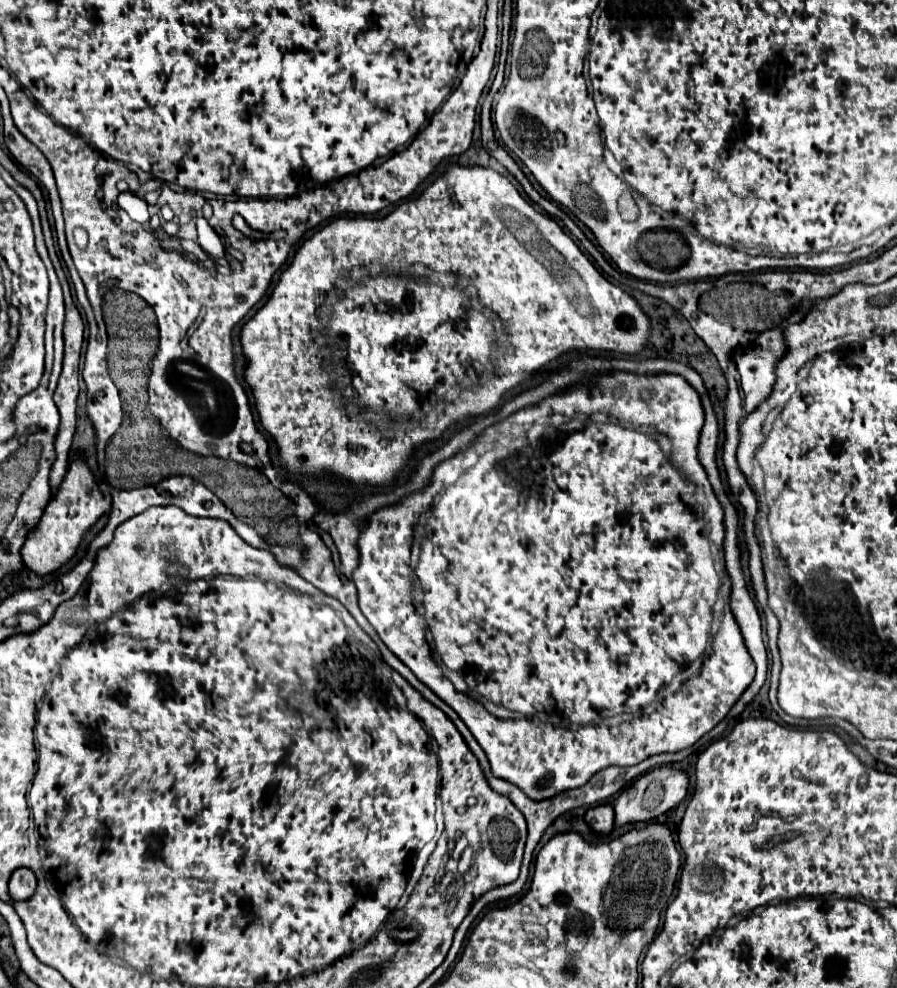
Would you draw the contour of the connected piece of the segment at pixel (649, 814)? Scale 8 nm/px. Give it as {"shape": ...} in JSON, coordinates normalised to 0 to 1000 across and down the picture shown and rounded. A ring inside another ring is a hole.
{"shape":[[[735,775],[728,777],[726,781],[717,783],[712,789],[706,791],[706,796],[697,798],[686,810],[683,810],[683,818],[686,818],[686,834],[699,834],[699,832],[721,832],[726,828],[732,828],[735,824],[744,822],[746,818],[750,818],[753,814],[757,814],[764,806],[766,806],[766,798],[768,798],[768,785],[766,781],[750,777],[750,775]]]}

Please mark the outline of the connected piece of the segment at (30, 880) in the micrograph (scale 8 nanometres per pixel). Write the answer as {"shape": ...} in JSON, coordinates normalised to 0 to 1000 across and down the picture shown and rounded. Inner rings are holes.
{"shape":[[[21,879],[11,888],[9,899],[14,911],[28,912],[39,903],[41,890],[31,879]]]}

